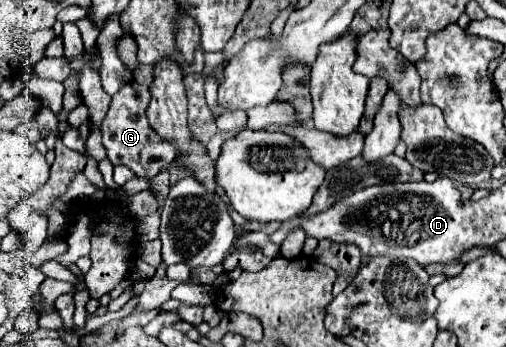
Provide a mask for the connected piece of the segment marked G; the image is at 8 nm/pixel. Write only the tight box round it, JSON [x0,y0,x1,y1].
[101,82,179,178]

